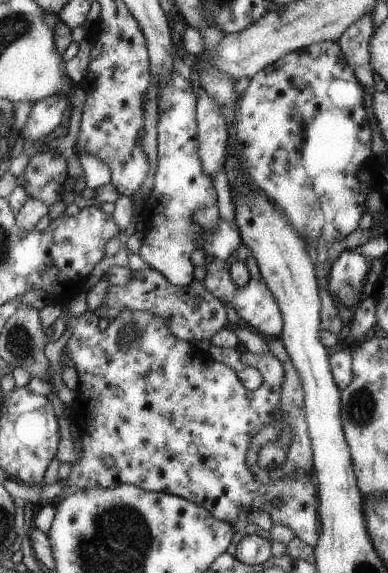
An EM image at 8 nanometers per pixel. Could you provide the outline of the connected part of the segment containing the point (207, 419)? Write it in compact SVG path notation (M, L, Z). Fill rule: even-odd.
M58 303L62 306L62 318L65 321L65 328L70 331L70 337L66 344L63 346L62 353L66 353L72 362L73 368L77 372L78 386L76 388L76 396L72 405L72 426L75 432L78 432L78 438L83 444L82 454L79 461L76 461L71 465L71 469L68 478L61 481L61 484L65 487L64 494L70 492L76 492L80 490L90 489L109 489L118 485L130 483L133 485L138 484L140 488L150 491L166 492L166 494L182 496L191 503L197 503L198 506L204 507L209 510L209 513L213 515L215 519L233 524L236 522L236 516L240 514L240 510L248 509L249 511L264 510L271 517L272 525L284 525L291 528L296 537L302 542L310 545L312 548L317 544L320 535L316 532L316 525L318 523L318 514L316 510L316 485L313 483L312 477L302 473L294 473L289 477L282 477L277 481L270 484L262 484L254 478L253 473L249 470L249 467L245 463L245 454L249 450L249 440L260 430L262 425L266 425L273 417L276 417L280 411L280 393L281 384L285 377L284 367L281 362L272 354L257 355L245 350L240 354L240 360L243 366L252 366L256 368L263 377L263 382L256 390L247 390L242 387L240 380L236 377L236 371L226 366L225 364L216 362L208 351L202 351L194 346L192 342L186 342L182 339L176 338L169 330L168 323L165 319L161 319L158 315L152 314L148 311L133 311L128 309L122 309L112 320L108 321L108 326L104 330L99 330L97 322L100 318L92 311L85 311L79 316L72 317L68 311L66 311L66 304ZM130 322L133 322L133 328L135 329L135 335L132 340L128 342L124 341L119 343L119 332L122 327L125 327ZM104 456L111 456L114 460L114 465L111 468L106 468L102 464L102 458ZM278 498L280 504L278 506L271 505L271 500Z

